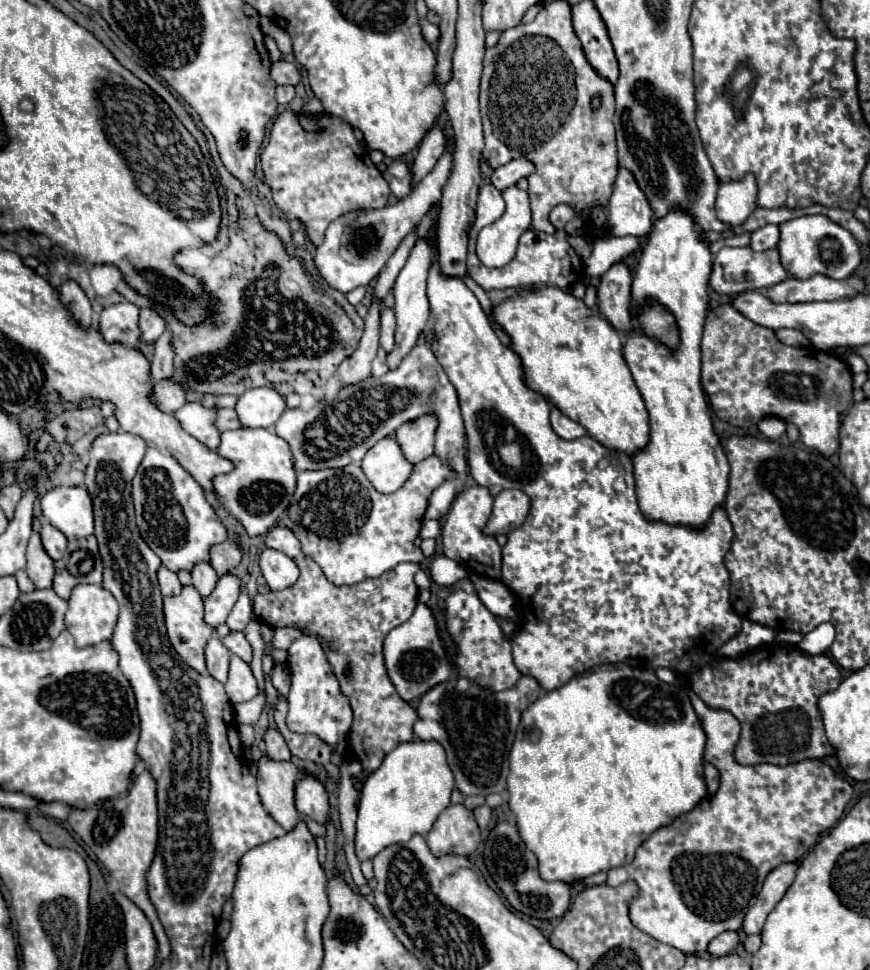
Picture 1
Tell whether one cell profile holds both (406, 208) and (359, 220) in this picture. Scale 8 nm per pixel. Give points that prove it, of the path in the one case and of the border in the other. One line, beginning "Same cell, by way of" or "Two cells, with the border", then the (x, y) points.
Same cell, by way of (383, 212)

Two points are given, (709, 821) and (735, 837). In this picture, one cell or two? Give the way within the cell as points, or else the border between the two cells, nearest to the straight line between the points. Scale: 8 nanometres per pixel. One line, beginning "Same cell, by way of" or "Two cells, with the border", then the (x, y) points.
Same cell, by way of (720, 836), (723, 845)

